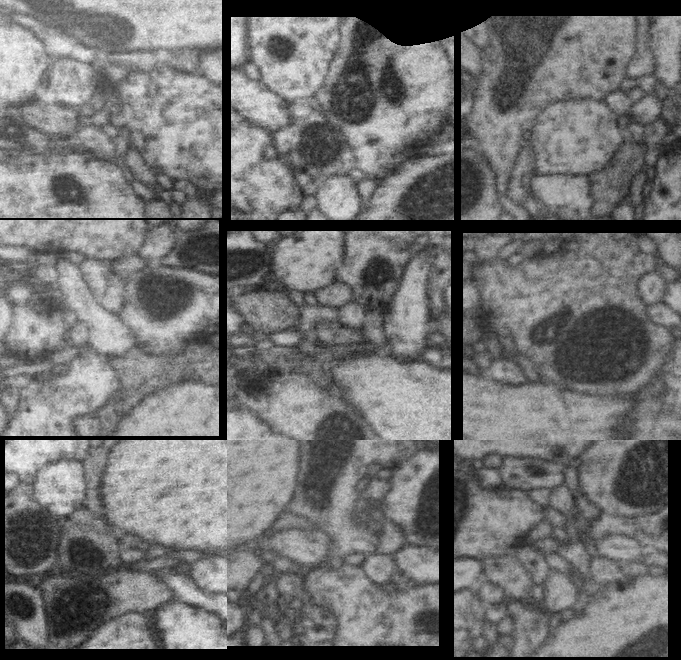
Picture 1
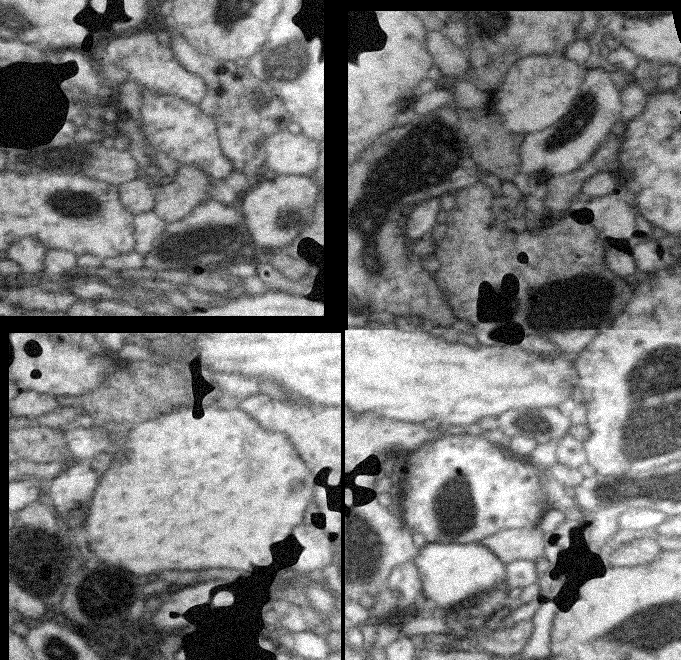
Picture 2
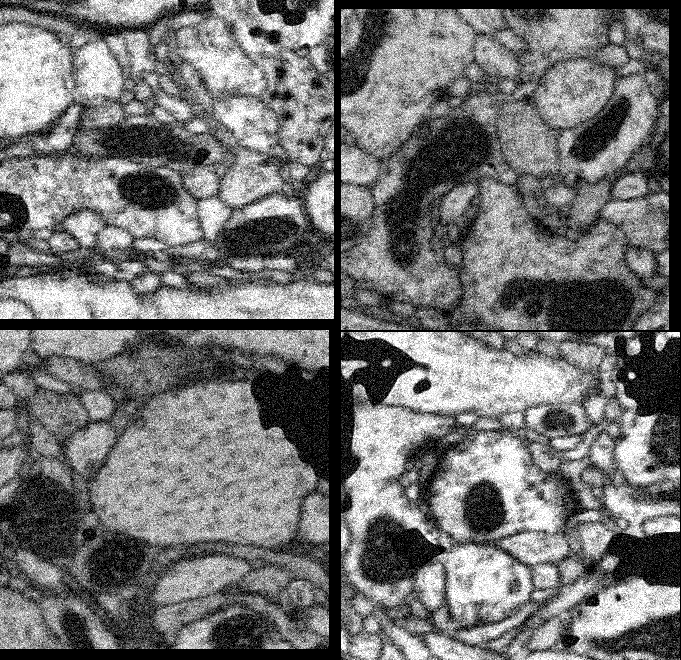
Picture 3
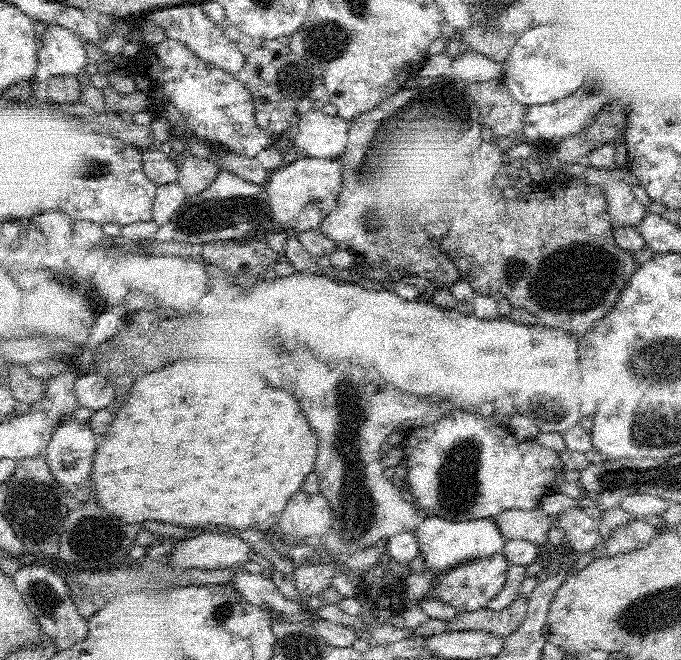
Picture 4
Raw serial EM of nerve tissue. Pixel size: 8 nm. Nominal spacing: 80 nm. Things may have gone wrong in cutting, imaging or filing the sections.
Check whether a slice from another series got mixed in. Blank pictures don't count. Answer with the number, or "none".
none

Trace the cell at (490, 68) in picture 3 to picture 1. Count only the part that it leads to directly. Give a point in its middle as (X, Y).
(466, 54)

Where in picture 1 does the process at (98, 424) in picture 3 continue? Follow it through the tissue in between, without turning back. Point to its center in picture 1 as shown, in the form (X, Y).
(61, 488)

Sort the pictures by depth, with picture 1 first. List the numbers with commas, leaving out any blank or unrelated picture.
1, 4, 2, 3

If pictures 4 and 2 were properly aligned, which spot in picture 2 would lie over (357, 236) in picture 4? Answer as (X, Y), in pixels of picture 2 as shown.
(357, 276)

